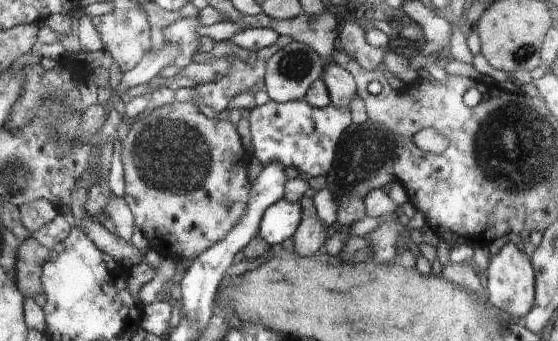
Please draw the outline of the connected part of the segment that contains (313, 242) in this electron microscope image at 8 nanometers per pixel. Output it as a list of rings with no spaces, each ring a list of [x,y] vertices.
[[[304,197],[300,202],[301,223],[294,236],[294,255],[312,258],[325,244],[327,229],[317,217],[313,199]]]

